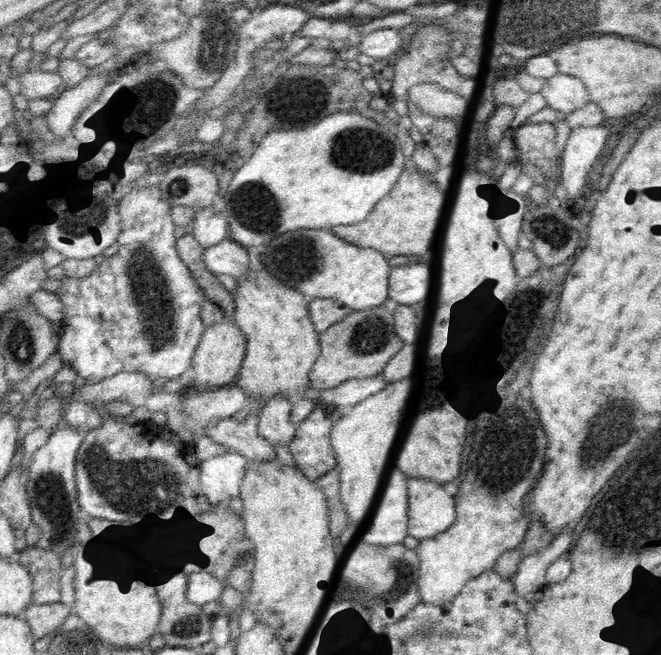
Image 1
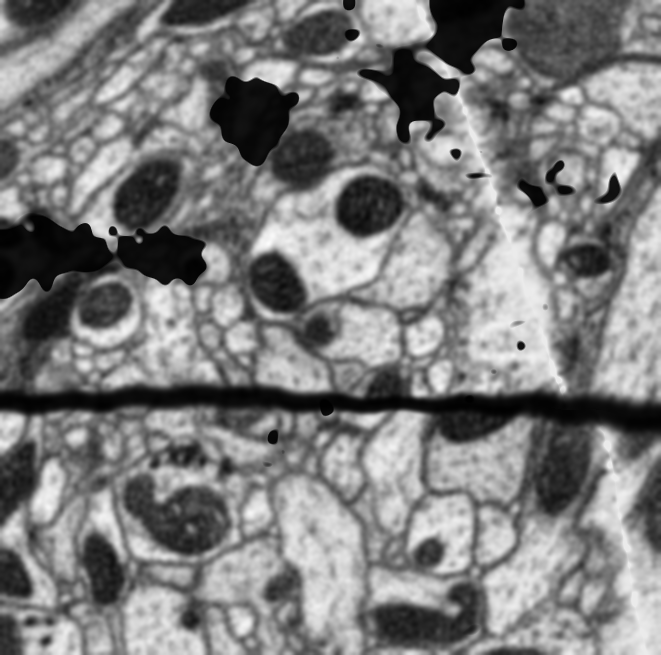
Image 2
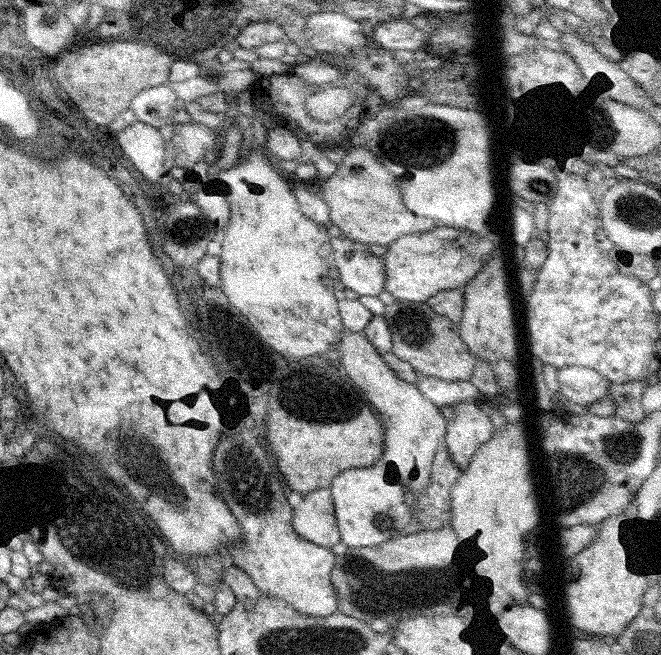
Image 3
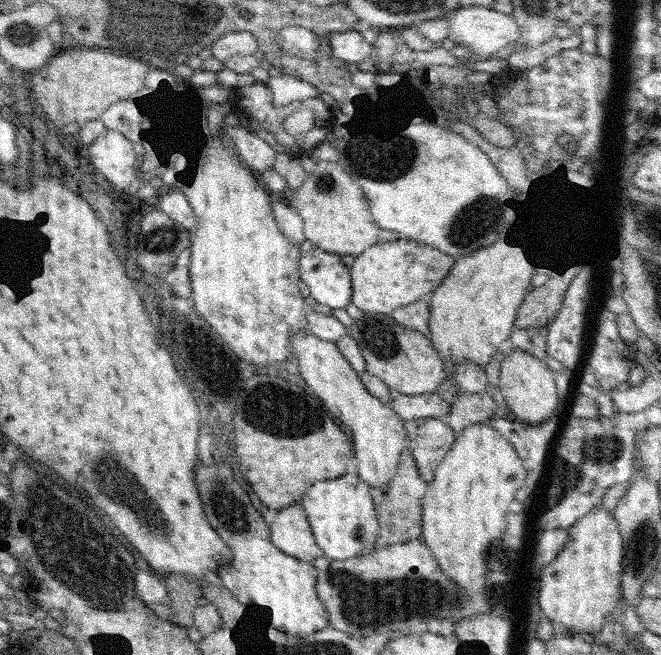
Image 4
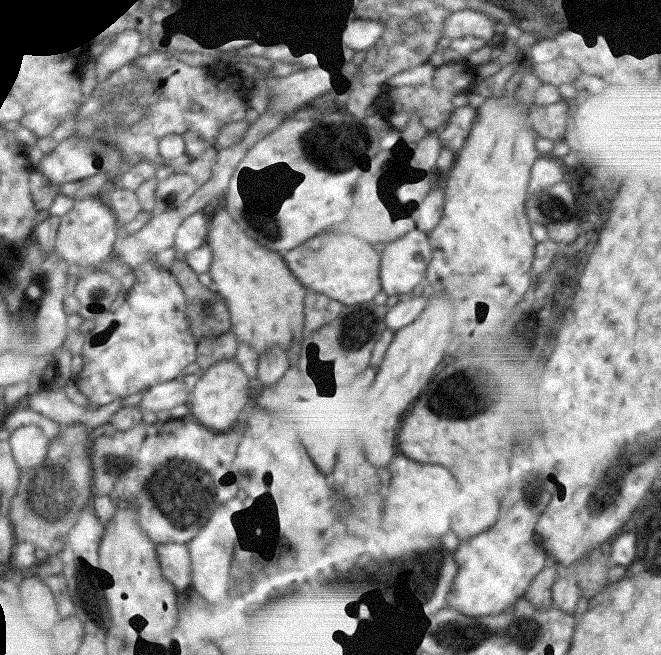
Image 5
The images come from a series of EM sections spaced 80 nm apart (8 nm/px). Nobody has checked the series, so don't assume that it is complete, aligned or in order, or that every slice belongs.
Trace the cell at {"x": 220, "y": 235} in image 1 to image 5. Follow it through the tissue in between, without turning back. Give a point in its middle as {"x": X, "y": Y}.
{"x": 192, "y": 232}

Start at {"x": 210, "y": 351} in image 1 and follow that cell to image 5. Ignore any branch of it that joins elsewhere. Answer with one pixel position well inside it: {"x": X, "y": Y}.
{"x": 219, "y": 396}

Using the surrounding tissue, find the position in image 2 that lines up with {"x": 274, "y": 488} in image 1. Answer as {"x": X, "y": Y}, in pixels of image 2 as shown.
{"x": 308, "y": 514}

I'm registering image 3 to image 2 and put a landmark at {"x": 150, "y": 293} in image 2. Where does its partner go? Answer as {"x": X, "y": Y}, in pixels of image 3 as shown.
{"x": 590, "y": 205}

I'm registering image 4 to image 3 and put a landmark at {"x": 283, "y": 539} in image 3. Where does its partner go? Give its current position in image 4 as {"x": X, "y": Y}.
{"x": 261, "y": 552}

